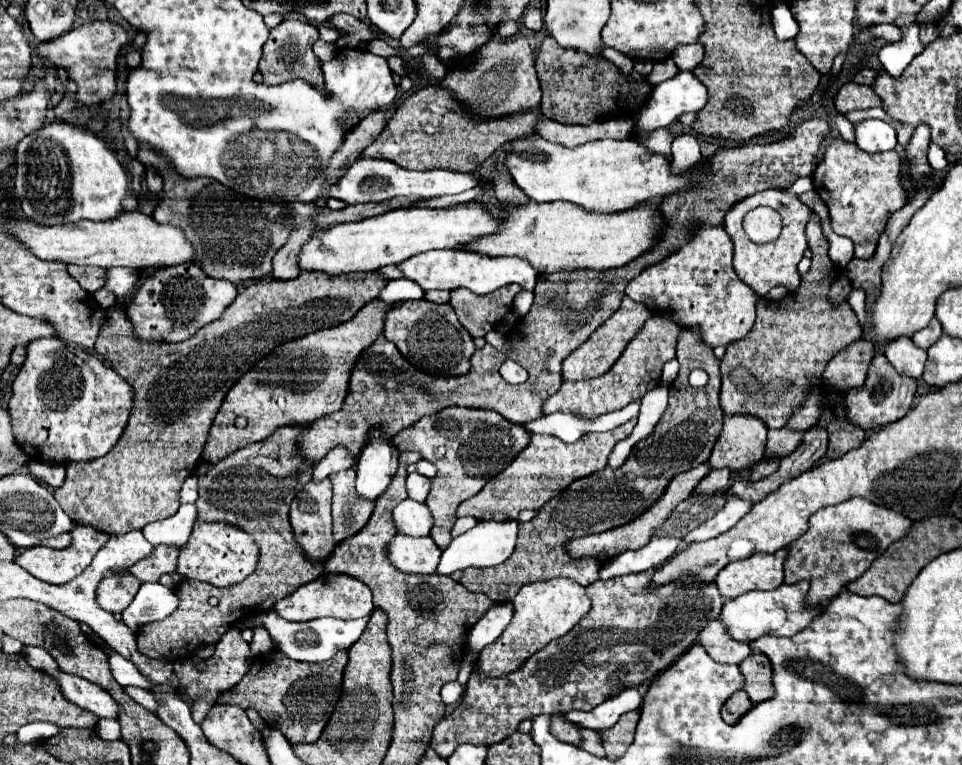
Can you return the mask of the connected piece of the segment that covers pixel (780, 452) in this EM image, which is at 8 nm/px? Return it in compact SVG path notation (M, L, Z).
M786 427L782 429L770 429L768 431L768 445L766 445L766 457L784 457L790 455L802 439L804 433L790 431Z

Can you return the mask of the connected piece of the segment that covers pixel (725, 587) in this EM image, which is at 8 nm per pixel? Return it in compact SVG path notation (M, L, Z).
M788 547L776 553L754 553L748 559L728 563L718 575L716 585L724 599L736 599L742 593L776 589L784 583L784 561Z

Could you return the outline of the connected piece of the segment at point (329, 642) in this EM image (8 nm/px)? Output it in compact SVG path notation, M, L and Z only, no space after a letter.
M270 609L270 611L260 613L258 621L264 623L264 627L268 629L270 637L272 637L272 643L276 647L280 647L280 651L286 657L290 657L294 661L320 663L320 661L332 659L342 649L350 649L350 645L354 645L360 639L360 635L362 635L362 631L364 631L364 627L368 623L368 617L362 617L362 619L356 619L356 621L342 621L342 619L322 617L322 619L312 619L312 621L296 623L296 621L282 619L280 615L276 615L274 609Z

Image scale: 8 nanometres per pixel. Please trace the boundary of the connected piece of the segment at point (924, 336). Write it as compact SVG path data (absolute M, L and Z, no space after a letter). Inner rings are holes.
M932 319L928 327L916 331L916 335L912 335L912 341L914 341L918 347L928 349L930 345L934 345L934 343L940 339L940 335L942 335L942 325L940 325L938 319Z

